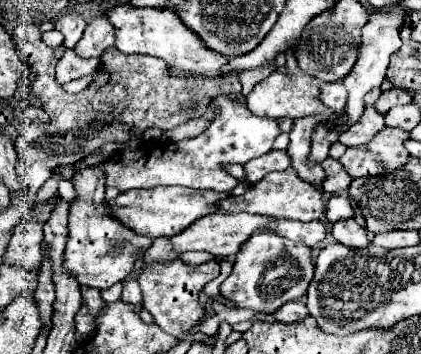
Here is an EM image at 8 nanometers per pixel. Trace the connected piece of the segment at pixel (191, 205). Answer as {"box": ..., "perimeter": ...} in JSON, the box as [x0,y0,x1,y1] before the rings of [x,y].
{"box":[108,186,230,238],"perimeter":[[[156,186],[150,190],[124,192],[116,200],[108,202],[108,206],[110,206],[110,212],[114,212],[114,216],[118,216],[122,224],[126,224],[128,228],[134,228],[134,232],[148,238],[160,238],[160,236],[176,236],[198,218],[218,212],[218,202],[228,196],[230,194],[226,192],[212,192],[212,190],[190,190],[182,186]]]}

